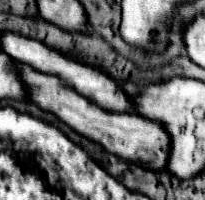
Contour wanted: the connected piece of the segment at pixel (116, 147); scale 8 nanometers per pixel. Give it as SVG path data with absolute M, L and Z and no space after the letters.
M23 65L23 79L29 81L33 93L31 101L37 103L41 109L55 113L61 121L65 121L71 129L81 133L83 137L103 145L109 153L137 163L151 171L161 171L167 167L169 153L171 153L171 135L167 133L165 125L161 121L153 121L147 117L137 117L129 113L111 113L89 101L87 97L81 97L77 91L73 91L67 83L63 83L59 77L35 71L33 67Z

